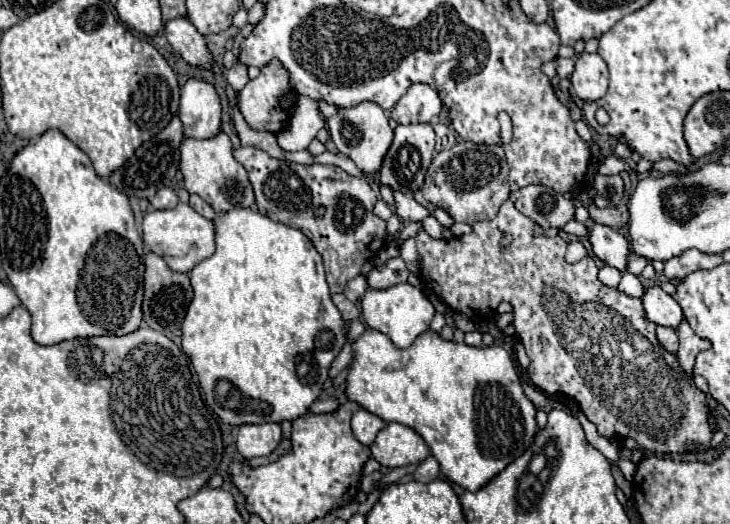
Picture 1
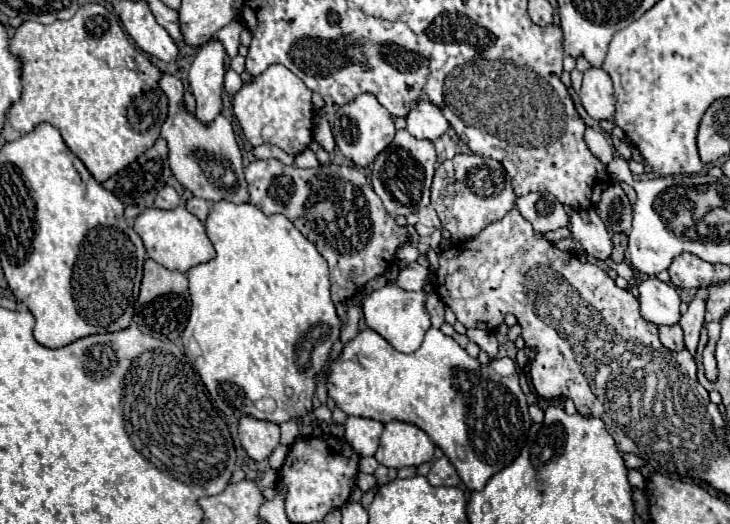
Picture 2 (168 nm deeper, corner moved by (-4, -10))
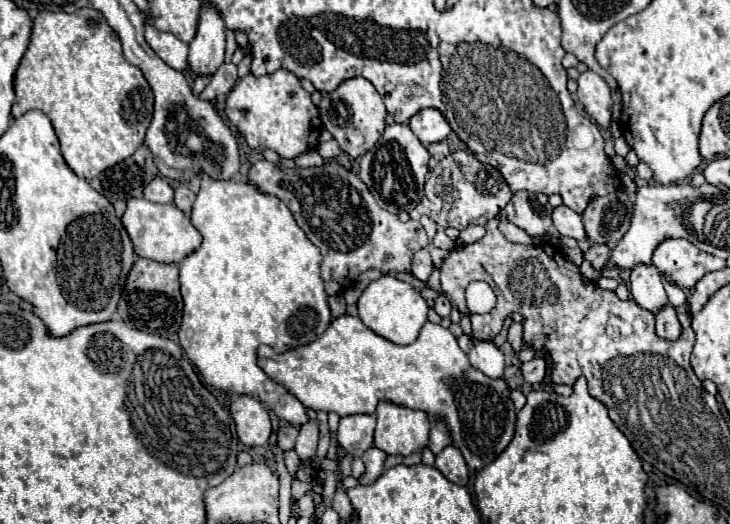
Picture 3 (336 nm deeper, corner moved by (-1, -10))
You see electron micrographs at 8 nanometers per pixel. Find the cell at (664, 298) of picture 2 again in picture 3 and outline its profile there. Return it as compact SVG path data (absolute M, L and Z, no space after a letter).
M635 266L629 278L629 290L633 300L653 314L661 310L661 306L669 304L667 292L661 282L661 272L655 266Z

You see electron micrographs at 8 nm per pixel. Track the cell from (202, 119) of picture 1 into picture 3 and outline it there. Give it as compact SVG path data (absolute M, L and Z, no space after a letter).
M203 4L197 36L189 44L189 68L197 76L213 76L225 56L225 24L211 4Z

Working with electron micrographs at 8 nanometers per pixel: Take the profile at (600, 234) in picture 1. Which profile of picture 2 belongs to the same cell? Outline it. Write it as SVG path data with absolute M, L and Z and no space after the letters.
M594 208L588 210L578 210L570 214L570 224L568 224L572 238L582 244L582 248L598 258L598 260L608 260L612 254L612 240L610 234L604 226L604 222L598 218Z

